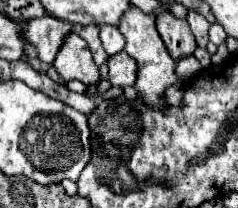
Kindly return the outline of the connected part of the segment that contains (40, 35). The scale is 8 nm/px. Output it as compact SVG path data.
M42 16L42 18L32 18L24 24L24 42L28 48L36 50L36 56L44 64L52 64L64 36L72 30L68 22L56 20L54 16Z

